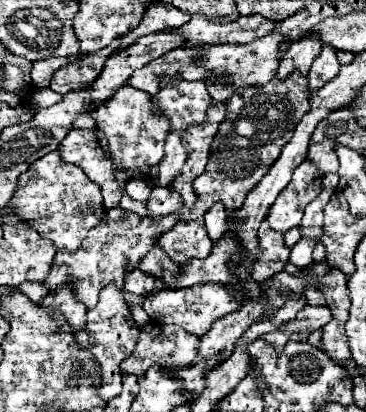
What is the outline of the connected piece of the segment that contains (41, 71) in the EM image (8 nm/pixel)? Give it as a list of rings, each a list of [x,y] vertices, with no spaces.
[[[71,56],[71,58],[45,58],[39,62],[33,62],[33,70],[31,70],[31,80],[35,86],[39,88],[47,88],[49,80],[53,76],[53,72],[69,62],[75,62],[79,56]]]

